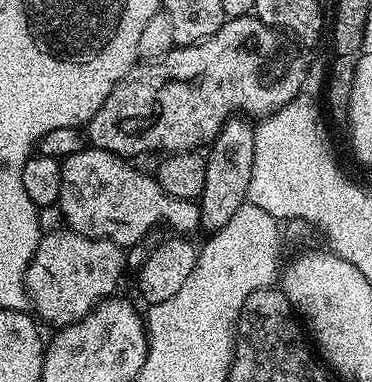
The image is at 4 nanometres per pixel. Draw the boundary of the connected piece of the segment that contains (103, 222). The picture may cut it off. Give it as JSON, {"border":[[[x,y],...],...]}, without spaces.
{"border":[[[84,148],[62,159],[62,164],[57,210],[76,234],[130,248],[147,233],[162,227],[162,222],[168,222],[179,236],[191,236],[200,229],[198,201],[171,197],[155,177],[150,173],[138,174],[132,163],[120,155]]]}

